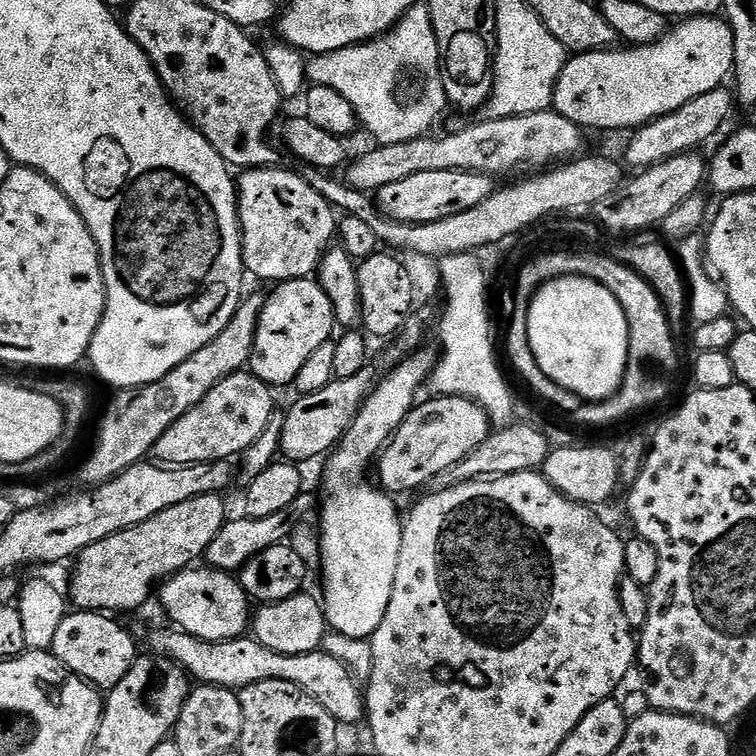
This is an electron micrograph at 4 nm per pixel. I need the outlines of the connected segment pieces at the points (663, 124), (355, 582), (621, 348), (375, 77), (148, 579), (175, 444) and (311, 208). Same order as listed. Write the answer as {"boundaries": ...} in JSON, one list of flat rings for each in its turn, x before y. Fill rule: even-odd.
{"boundaries":[[[721,86,710,90,710,94,698,94,686,106,674,110,670,114,660,116,649,124,644,124,631,133,632,141,628,144,624,156,632,170,653,168,663,160,674,158,683,152,694,152,703,149,707,140,712,140,724,128,724,123,732,116,732,107,737,107,737,99,727,87]],[[417,350,407,358,399,361,395,365,396,369,389,374,388,377,381,379,373,388,372,393,368,395,363,406,360,407,360,412,356,415,356,421,350,426,347,434,341,438,339,444,332,449,330,455,327,457,328,469,324,472,324,500,322,496,322,507,319,509,318,527,320,529,320,541,322,542,322,554,320,555,319,571,324,572,324,596,322,595,322,603,324,606,324,617,328,620,328,627,337,636,345,636,346,638,354,638,355,640,368,640,374,634,374,630,378,630,378,626,382,626,382,618,386,618,386,606,390,606,390,594,394,590,394,574,398,574,398,554,402,550,402,530,404,529,402,523,402,512,396,509,396,504,391,495,385,492,383,488,372,484,364,477,364,471,373,467,374,461,379,457,380,453,384,451,384,445,392,439,392,435,398,430,398,426,402,426,402,422,407,418,408,413,412,411,414,405,417,403,418,397,416,395,420,392,420,387,426,384,426,381,431,377,434,367,434,356,424,352,425,350]],[[559,276,536,291,529,306,527,325,530,350,537,366,558,386,572,391,584,402,608,400,619,391,628,368,628,315,624,313,623,303,606,286,585,276]],[[417,2,407,16,383,36,337,52,313,55,306,64,306,80,312,86,330,86,330,90,338,90,338,94,354,106,357,121,376,139,377,145,410,142,429,135,435,129,432,127,436,119,449,107,438,38,424,2],[408,76,417,76,424,83,420,96,414,97,412,104,400,97,400,87]],[[217,494,178,502,178,506,154,514,154,518,146,518,146,522,138,526,110,534,110,538,102,538,102,542,94,542,94,546,86,546,71,565,71,603,86,612,105,614,132,612,142,607,151,596,153,599,157,585,195,565,199,561,196,559,207,553,210,542,214,542,218,530,226,523,224,499]],[[251,371,235,372,230,378,218,382,218,386,214,386,198,406,178,418,178,422,158,438,155,459,164,466,179,466,239,457,254,443,258,434,266,430,274,415,272,392,273,389]],[[284,166,241,171,238,203,244,266,260,280,283,282,311,277,337,239,338,216,332,205,303,175,287,172]]]}

